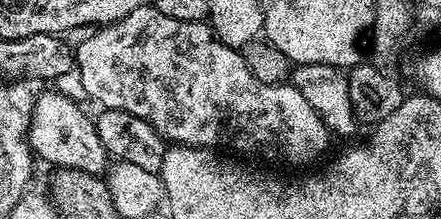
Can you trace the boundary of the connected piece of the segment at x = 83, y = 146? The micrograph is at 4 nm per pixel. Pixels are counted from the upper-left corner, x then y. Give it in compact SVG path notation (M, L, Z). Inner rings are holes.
M40 93L36 97L33 116L27 129L27 143L38 157L40 154L45 161L52 162L52 167L99 174L108 169L109 155L105 144L101 144L101 136L97 136L92 115L87 115L82 108L78 101L61 93Z

